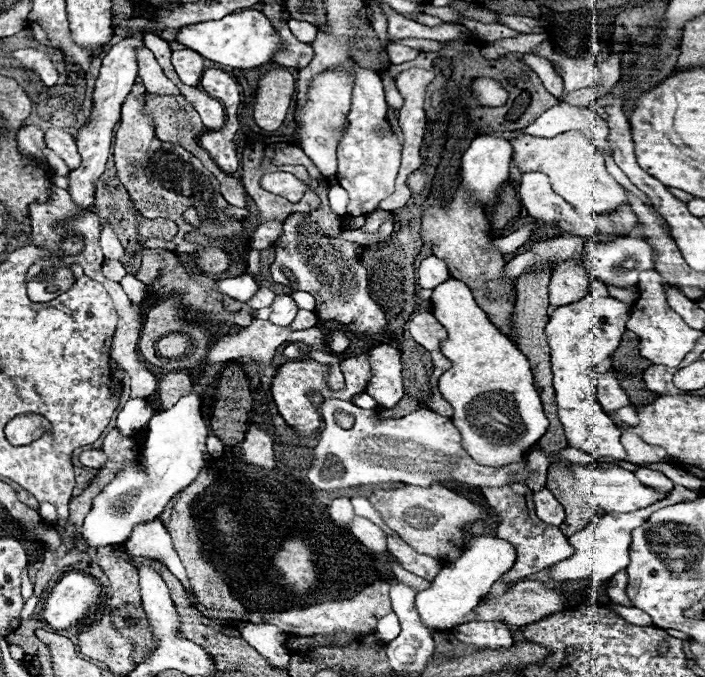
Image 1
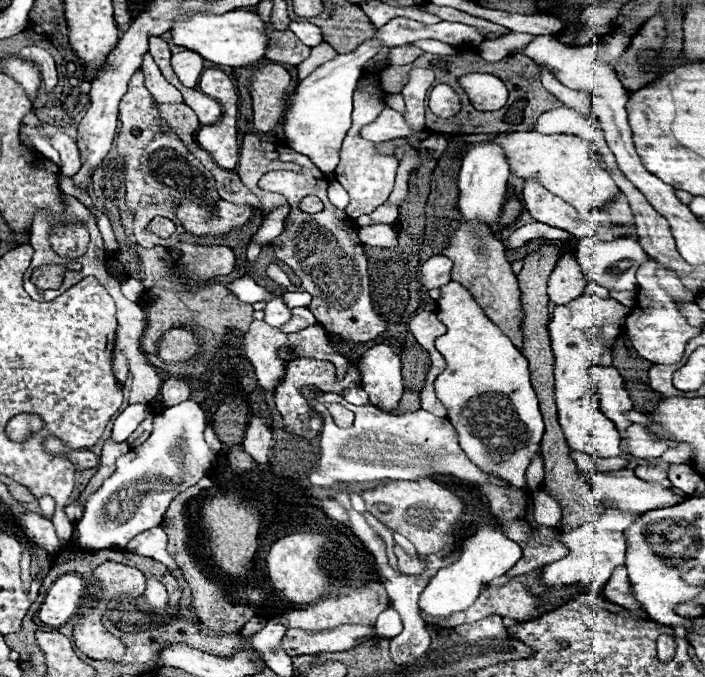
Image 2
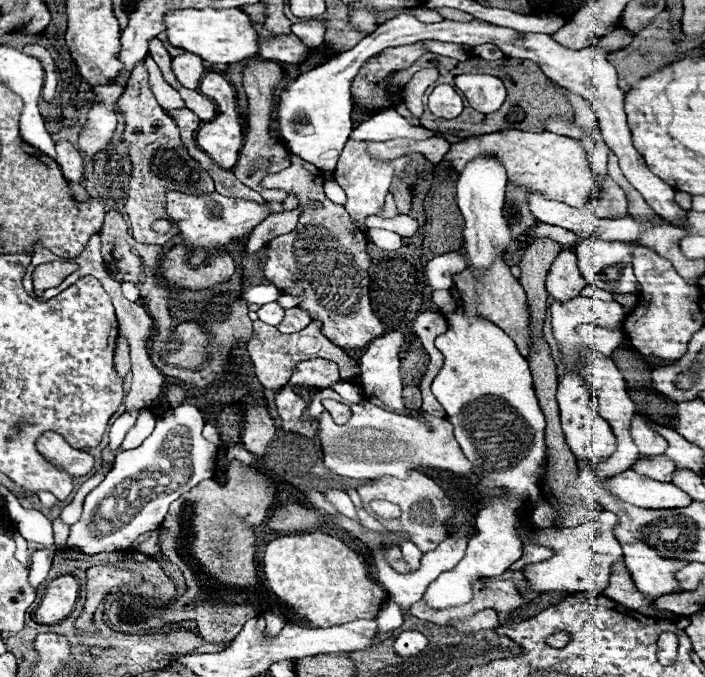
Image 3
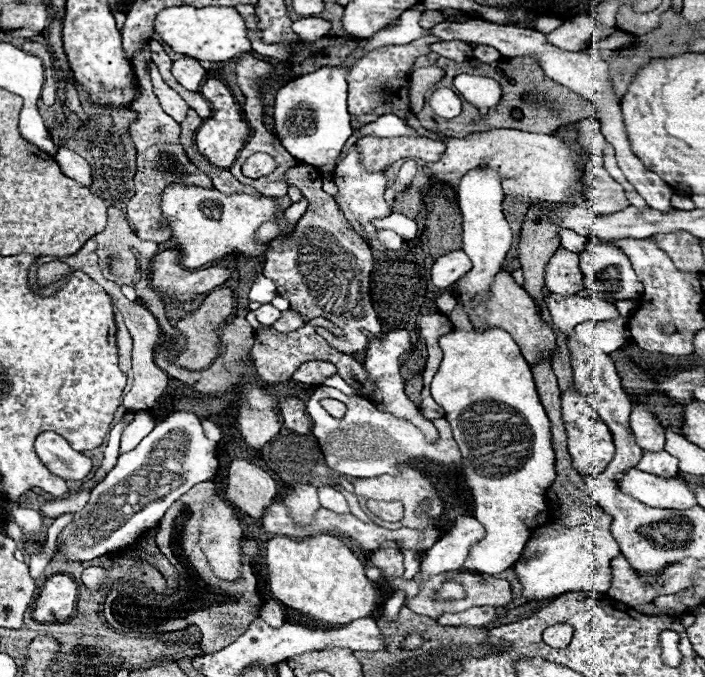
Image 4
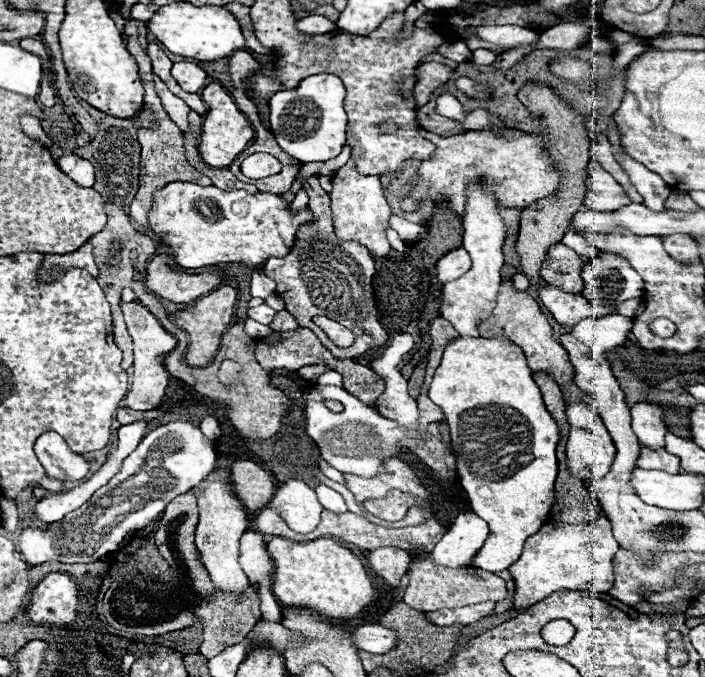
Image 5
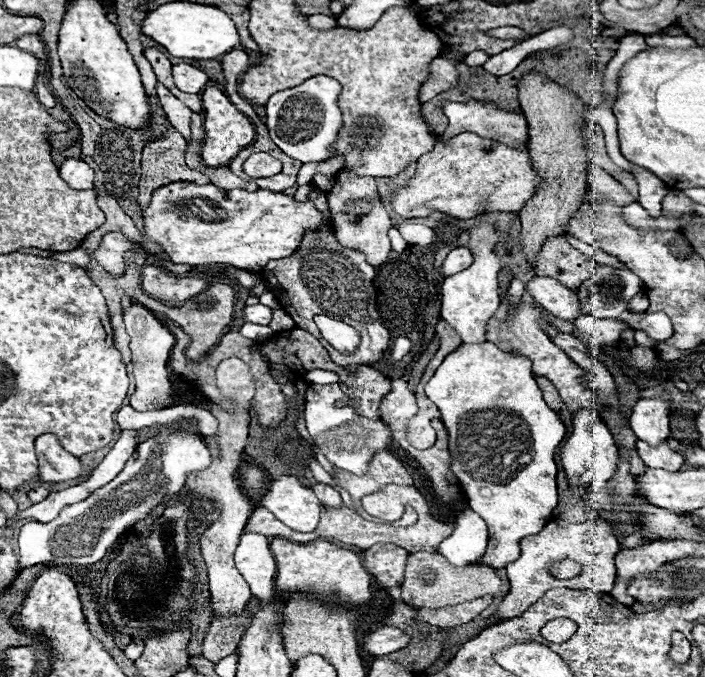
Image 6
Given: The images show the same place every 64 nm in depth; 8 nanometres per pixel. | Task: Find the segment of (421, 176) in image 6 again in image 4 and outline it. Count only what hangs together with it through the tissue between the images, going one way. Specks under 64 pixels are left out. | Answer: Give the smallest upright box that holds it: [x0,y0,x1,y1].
[410,118,580,204]

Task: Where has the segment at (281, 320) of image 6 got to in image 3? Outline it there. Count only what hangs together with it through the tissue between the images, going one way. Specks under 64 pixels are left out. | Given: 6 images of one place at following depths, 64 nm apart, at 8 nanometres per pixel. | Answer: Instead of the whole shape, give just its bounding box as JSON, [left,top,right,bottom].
[276,308,310,334]

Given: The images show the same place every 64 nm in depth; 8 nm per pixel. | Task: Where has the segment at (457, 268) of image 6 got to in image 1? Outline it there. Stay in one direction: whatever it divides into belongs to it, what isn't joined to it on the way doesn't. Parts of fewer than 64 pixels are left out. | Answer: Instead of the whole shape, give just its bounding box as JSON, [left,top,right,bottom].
[418,256,450,288]

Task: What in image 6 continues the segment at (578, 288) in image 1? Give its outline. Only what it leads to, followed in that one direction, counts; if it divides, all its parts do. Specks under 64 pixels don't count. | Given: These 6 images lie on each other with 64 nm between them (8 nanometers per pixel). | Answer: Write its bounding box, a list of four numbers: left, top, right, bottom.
[530,236,596,290]

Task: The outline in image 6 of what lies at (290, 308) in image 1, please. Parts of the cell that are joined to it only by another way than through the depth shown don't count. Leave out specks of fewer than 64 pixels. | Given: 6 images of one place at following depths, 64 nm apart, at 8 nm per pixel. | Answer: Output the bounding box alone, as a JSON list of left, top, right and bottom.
[244,304,272,326]

